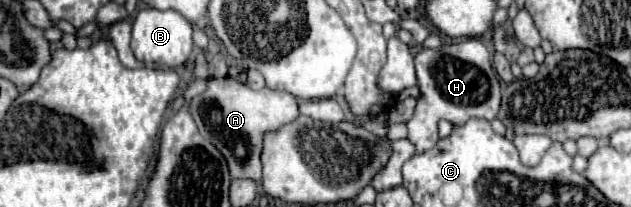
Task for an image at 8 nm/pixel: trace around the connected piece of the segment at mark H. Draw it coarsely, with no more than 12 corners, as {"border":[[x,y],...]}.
{"border":[[478,38],[422,48],[408,122],[416,152],[438,120],[494,120],[500,80]]}

